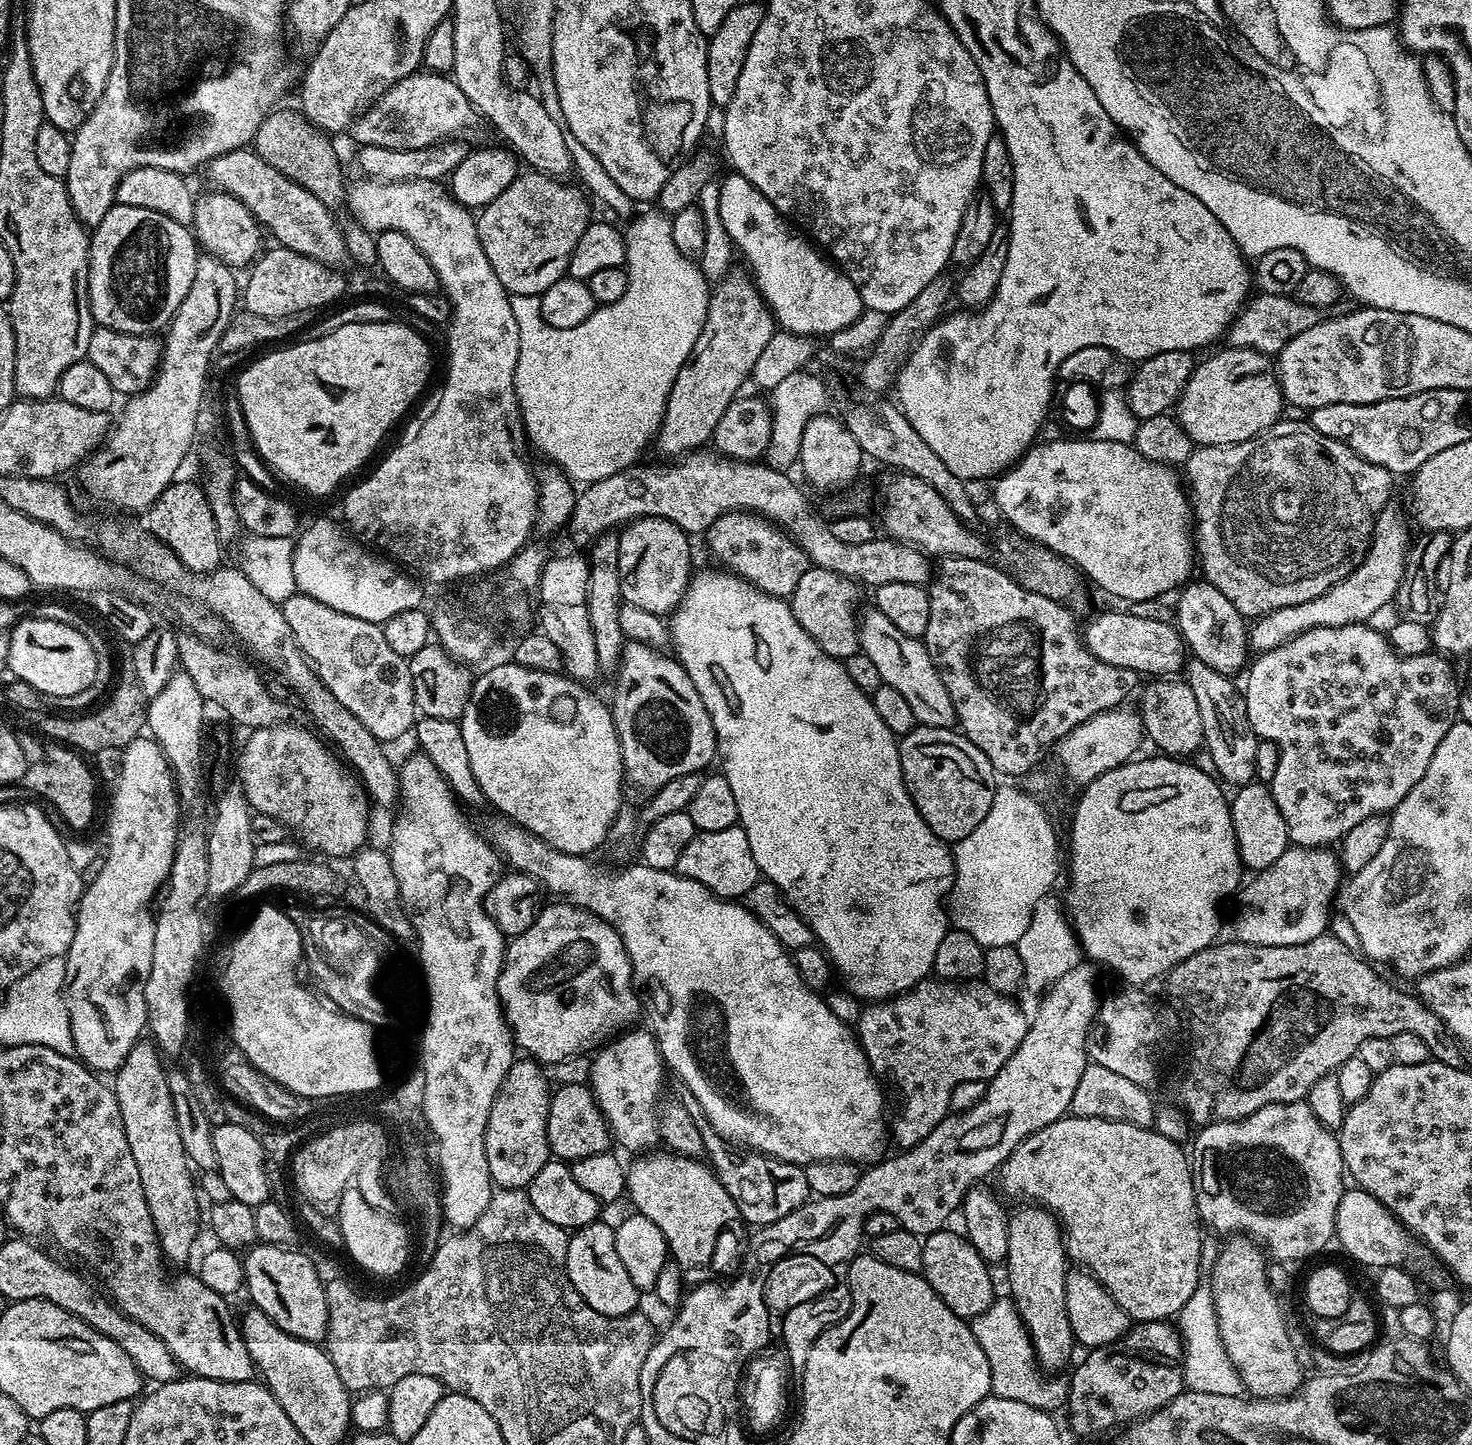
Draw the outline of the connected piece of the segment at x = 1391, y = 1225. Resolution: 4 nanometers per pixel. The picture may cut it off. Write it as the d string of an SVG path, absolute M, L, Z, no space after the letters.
M1359 1186L1345 1190L1338 1202L1334 1240L1337 1245L1340 1243L1344 1247L1346 1255L1353 1256L1358 1263L1374 1270L1401 1267L1403 1260L1416 1252L1408 1229L1386 1205L1378 1202L1365 1188Z

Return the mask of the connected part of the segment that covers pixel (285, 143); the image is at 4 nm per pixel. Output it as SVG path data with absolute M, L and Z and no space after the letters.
M293 108L273 109L265 116L252 143L253 150L270 166L312 192L333 214L345 211L348 203L347 185L333 140L323 129L312 124L303 112Z

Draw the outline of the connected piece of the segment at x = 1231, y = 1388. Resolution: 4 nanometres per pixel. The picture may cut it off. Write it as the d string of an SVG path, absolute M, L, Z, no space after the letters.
M1201 1282L1190 1294L1186 1306L1178 1313L1180 1339L1184 1342L1184 1383L1191 1391L1202 1394L1241 1395L1245 1391L1242 1378L1227 1354L1219 1333L1218 1314L1211 1283Z

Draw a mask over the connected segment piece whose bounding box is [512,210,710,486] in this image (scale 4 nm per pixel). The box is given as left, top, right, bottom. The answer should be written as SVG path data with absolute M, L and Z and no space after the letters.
M659 210L653 212L641 211L627 221L627 227L623 229L624 255L628 269L628 285L626 294L618 298L613 304L597 306L578 326L569 328L555 328L550 326L542 318L540 313L540 298L538 296L512 296L512 309L514 310L514 322L518 322L518 366L514 370L514 390L518 405L518 416L522 421L522 428L528 431L528 440L545 456L545 461L551 462L559 468L569 480L580 486L587 486L598 482L602 478L610 478L619 472L625 472L637 463L636 460L655 441L656 433L660 431L660 425L664 423L664 411L666 402L670 398L670 390L674 386L674 378L678 378L678 370L690 358L690 350L694 350L694 342L698 342L698 334L702 334L706 314L708 313L708 297L710 295L710 283L700 269L699 263L691 256L684 256L678 246L674 246L674 234L672 233L672 221L665 213Z

